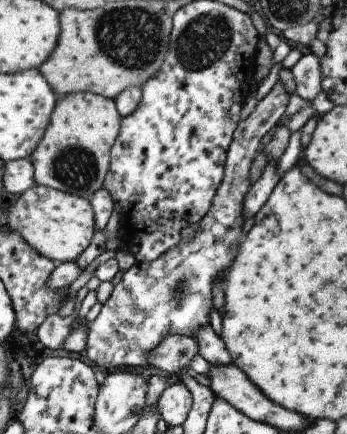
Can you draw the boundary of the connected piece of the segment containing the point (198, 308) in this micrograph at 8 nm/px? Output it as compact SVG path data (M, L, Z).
M277 80L269 92L258 101L252 112L245 119L238 120L226 152L222 181L216 188L211 206L203 218L195 224L197 231L193 239L189 242L180 240L158 259L146 263L136 262L122 274L107 301L101 305L99 314L92 322L89 322L84 349L91 366L99 366L99 368L103 366L107 370L113 370L119 366L123 366L123 368L146 366L146 354L167 333L191 337L194 336L194 330L208 323L208 310L211 307L211 284L219 274L222 274L224 280L224 272L236 255L240 241L238 237L241 235L239 231L243 223L242 202L244 194L251 186L248 179L251 161L256 155L255 151L261 147L260 142L263 135L276 126L281 114L285 112L288 96L283 83Z

